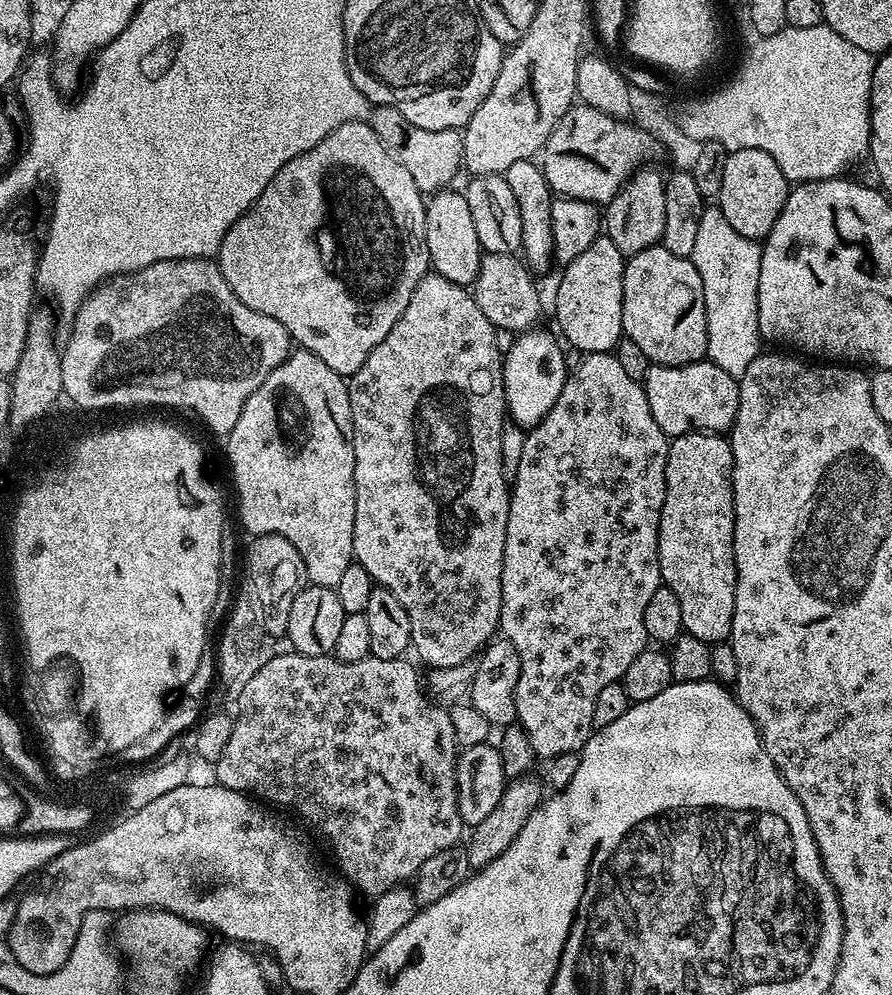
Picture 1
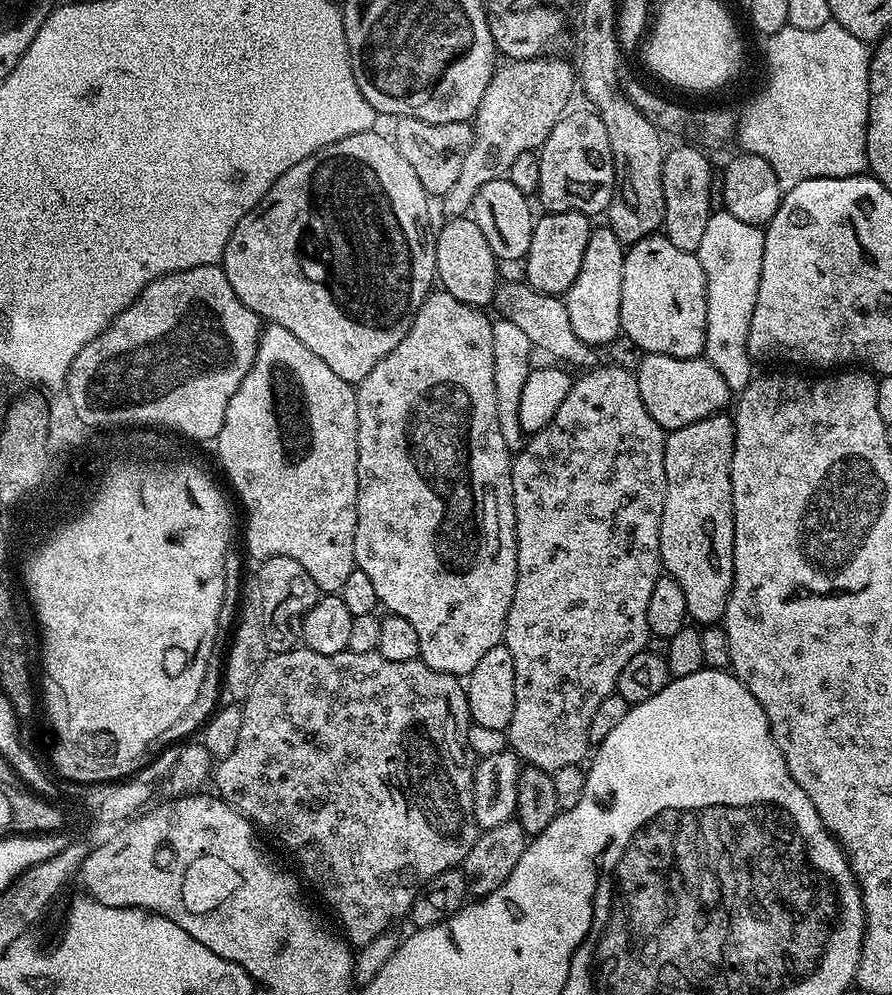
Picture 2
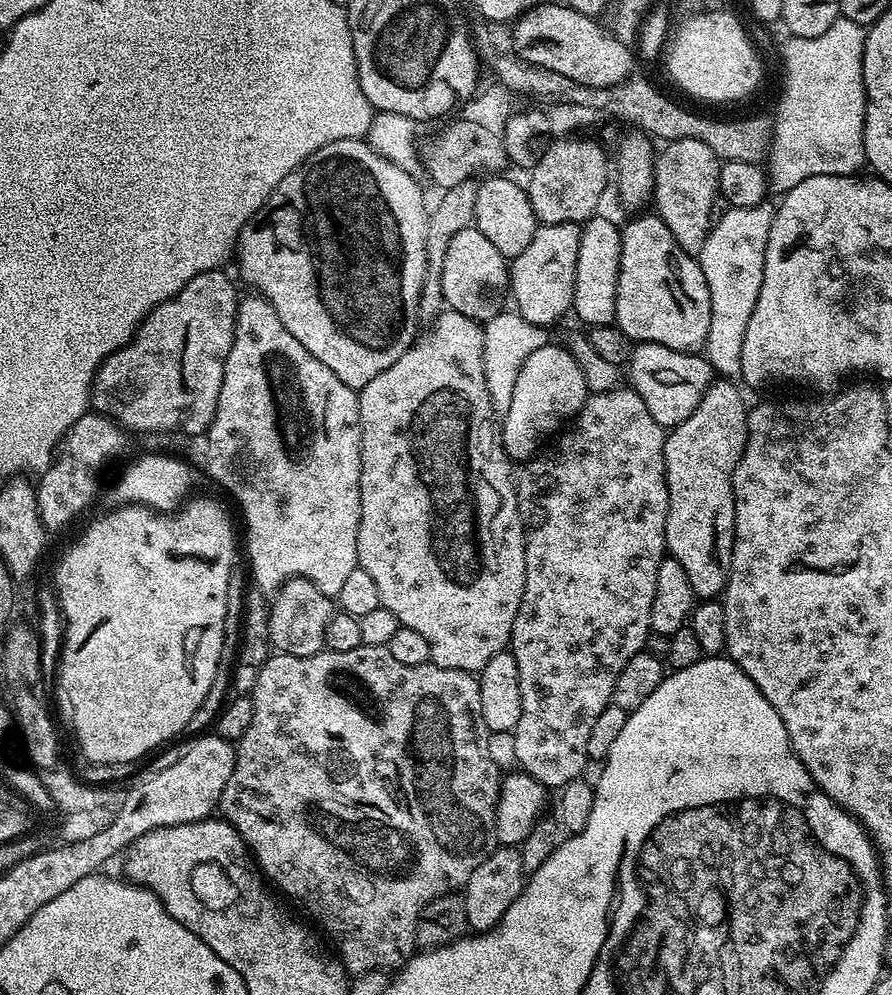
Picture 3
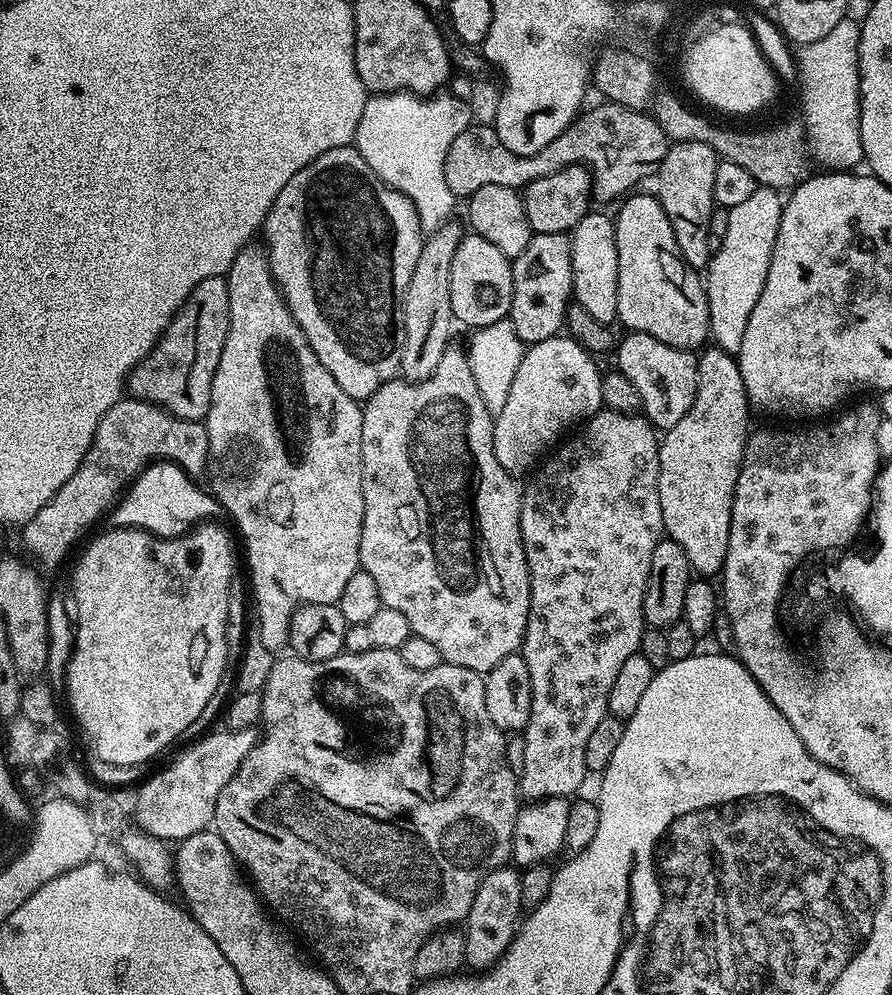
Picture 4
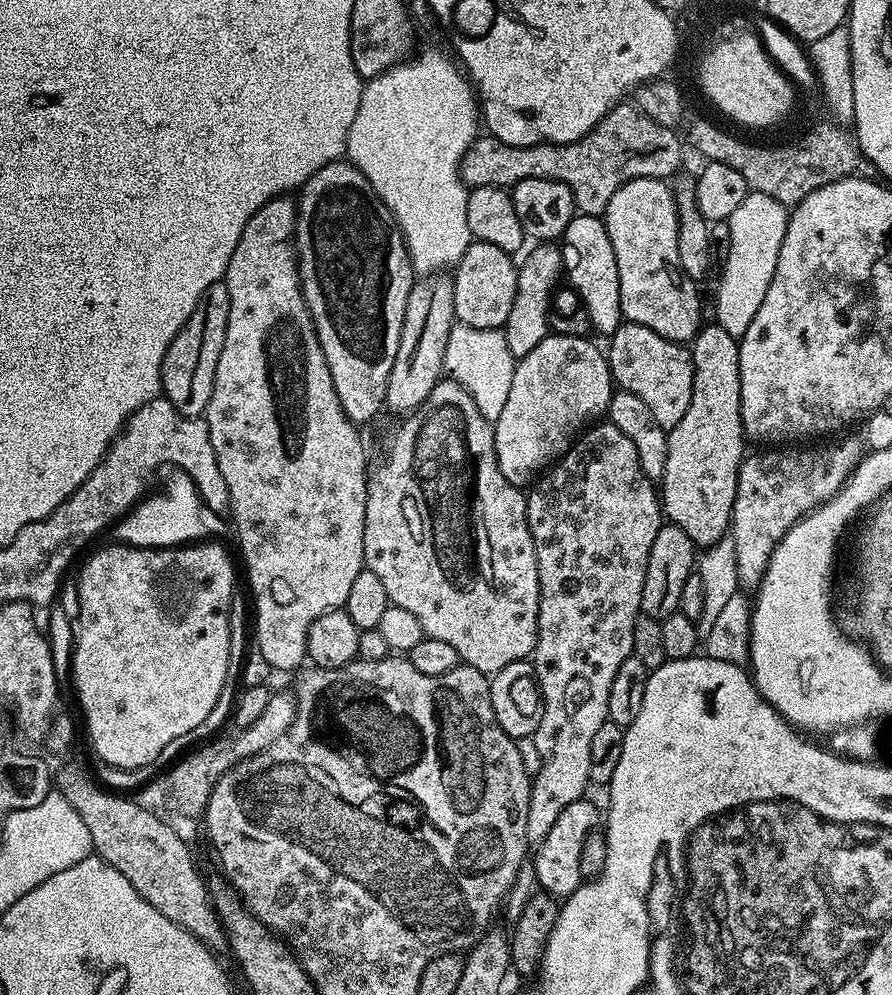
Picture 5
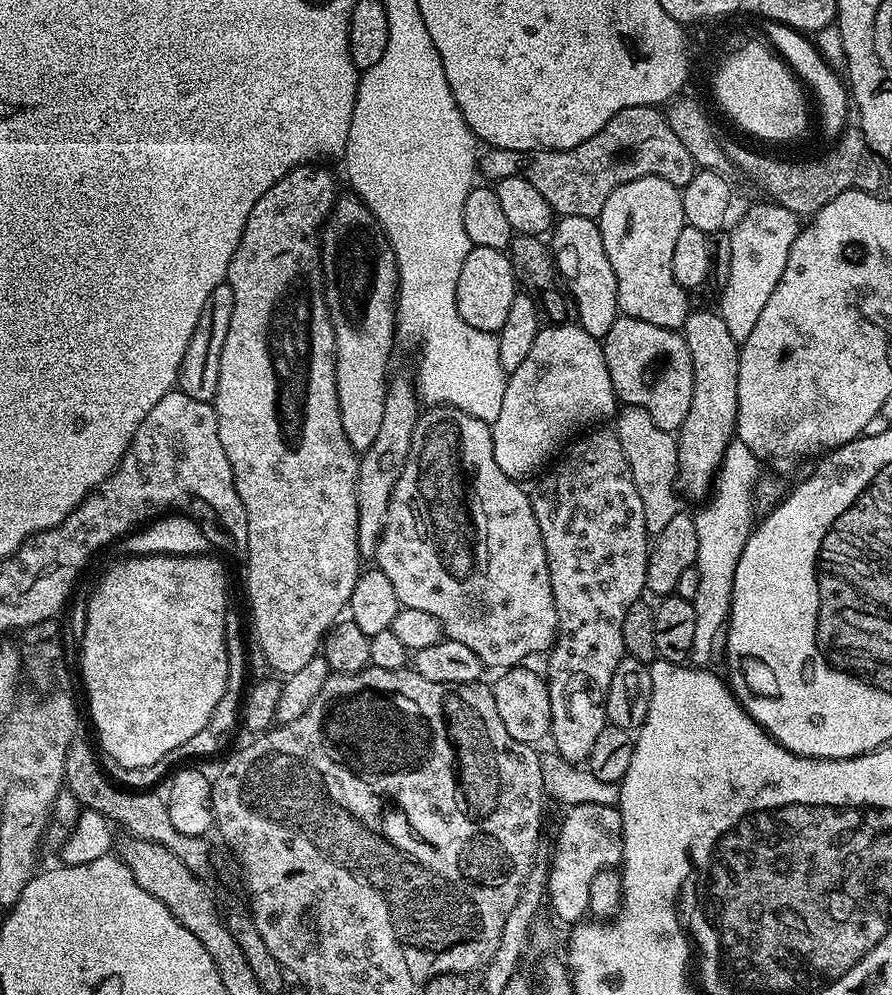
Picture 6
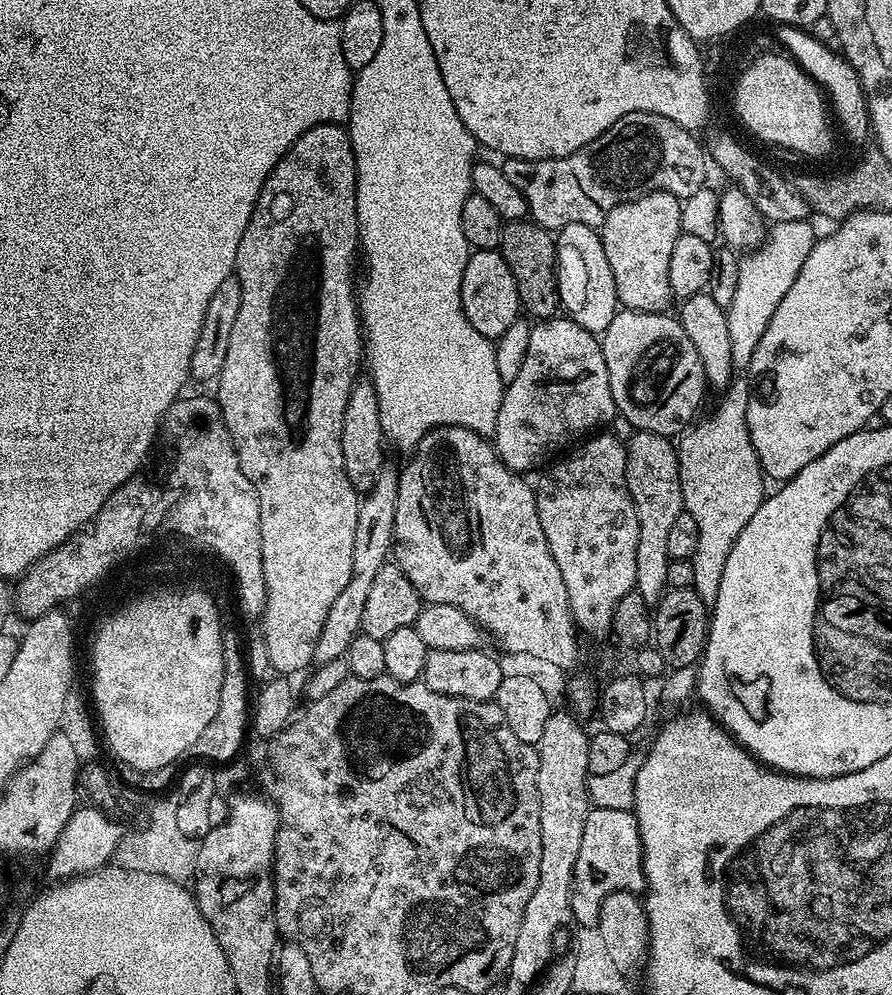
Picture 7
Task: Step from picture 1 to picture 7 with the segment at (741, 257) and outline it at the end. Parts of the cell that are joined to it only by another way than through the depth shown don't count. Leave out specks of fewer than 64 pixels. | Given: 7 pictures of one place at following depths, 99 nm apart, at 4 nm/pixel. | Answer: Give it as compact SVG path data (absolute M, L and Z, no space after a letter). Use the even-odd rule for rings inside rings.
M808 220L772 224L767 229L763 244L740 260L738 286L735 288L734 300L726 309L733 369L747 369L750 358L754 358L758 342L762 342L762 334L766 334L766 326L770 326L770 318L774 318L774 310L778 310L778 302L786 298L786 290L794 286L794 278L798 278L802 262L806 262L810 250L816 245L818 232L810 225Z

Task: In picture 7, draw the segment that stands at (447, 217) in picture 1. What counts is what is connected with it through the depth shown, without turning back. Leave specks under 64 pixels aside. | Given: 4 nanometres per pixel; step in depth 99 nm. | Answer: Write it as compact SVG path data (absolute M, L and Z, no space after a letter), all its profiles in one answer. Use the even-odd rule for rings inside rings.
M476 250L469 255L466 270L462 274L460 301L470 326L474 326L474 330L478 330L478 334L487 340L495 342L499 336L506 334L509 326L514 326L522 312L518 287L499 251Z

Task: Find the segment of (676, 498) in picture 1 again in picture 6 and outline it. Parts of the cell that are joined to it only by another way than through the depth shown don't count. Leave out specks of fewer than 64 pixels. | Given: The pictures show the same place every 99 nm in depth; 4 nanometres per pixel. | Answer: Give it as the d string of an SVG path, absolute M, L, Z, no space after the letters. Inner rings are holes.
M689 311L682 329L686 346L692 351L694 366L694 394L686 422L678 429L679 491L697 502L703 501L712 491L712 482L724 457L726 446L736 435L738 414L738 366L741 345L730 338L730 329L722 322L719 311Z

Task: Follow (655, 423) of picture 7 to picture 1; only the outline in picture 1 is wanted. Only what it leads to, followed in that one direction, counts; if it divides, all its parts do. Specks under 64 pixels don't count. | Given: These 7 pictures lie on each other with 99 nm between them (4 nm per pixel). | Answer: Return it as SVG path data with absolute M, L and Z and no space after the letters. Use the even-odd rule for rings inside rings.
M707 358L684 366L652 364L642 383L646 402L650 402L650 414L654 414L654 422L662 426L669 438L681 436L683 432L724 434L736 420L740 401L739 379L726 374L722 366L714 366Z

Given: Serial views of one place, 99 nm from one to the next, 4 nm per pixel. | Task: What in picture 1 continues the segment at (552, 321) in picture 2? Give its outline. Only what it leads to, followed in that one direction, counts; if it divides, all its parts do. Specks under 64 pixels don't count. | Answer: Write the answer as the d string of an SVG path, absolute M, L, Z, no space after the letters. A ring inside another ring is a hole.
M484 252L474 285L478 310L482 310L482 314L486 314L486 318L490 318L490 322L501 332L527 332L540 316L540 292L532 280L535 280L533 273L528 271L519 255Z

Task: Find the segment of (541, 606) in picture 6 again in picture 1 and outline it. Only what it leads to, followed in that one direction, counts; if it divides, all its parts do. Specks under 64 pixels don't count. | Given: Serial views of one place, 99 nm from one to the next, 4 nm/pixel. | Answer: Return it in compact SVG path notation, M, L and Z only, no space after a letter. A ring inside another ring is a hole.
M429 271L428 275L422 278L422 282L418 282L418 286L410 298L410 306L406 306L406 310L402 310L402 318L398 318L398 322L394 322L394 330L390 330L390 334L386 334L386 338L382 338L382 342L378 342L378 346L374 346L374 350L370 350L370 358L366 358L366 362L362 362L360 369L347 381L348 393L350 394L352 433L354 434L354 546L352 547L352 554L355 563L360 564L366 570L366 574L370 574L373 585L390 590L390 594L394 594L394 598L398 598L398 602L402 602L402 610L406 610L406 614L410 618L411 647L414 652L416 648L417 657L415 656L415 659L421 665L423 665L422 663L428 664L429 669L458 666L459 663L465 662L466 659L475 657L497 635L500 626L500 615L502 614L502 558L506 550L506 522L508 521L510 481L505 478L502 470L502 430L506 423L507 402L503 388L504 356L502 355L502 349L498 346L497 331L498 329L490 322L490 318L486 318L486 314L482 314L482 310L478 310L475 295L465 285L455 284L450 282L450 278L442 278L438 273Z

